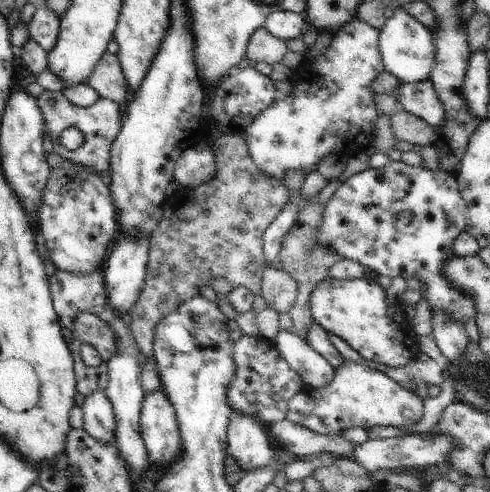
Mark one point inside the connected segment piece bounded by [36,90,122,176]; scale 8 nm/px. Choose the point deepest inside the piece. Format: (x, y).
(100, 123)

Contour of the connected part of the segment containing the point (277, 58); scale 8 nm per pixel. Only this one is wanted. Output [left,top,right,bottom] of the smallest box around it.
[246,26,286,66]

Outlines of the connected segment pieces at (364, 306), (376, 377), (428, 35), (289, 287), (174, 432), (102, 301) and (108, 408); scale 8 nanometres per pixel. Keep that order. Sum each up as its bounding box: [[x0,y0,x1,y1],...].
[[310,276,419,368],[286,360,424,436],[379,5,436,84],[261,263,300,314],[140,390,180,464],[49,269,108,330],[83,390,116,444]]

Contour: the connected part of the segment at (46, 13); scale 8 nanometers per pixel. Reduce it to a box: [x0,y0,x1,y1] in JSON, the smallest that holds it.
[29,4,61,52]

